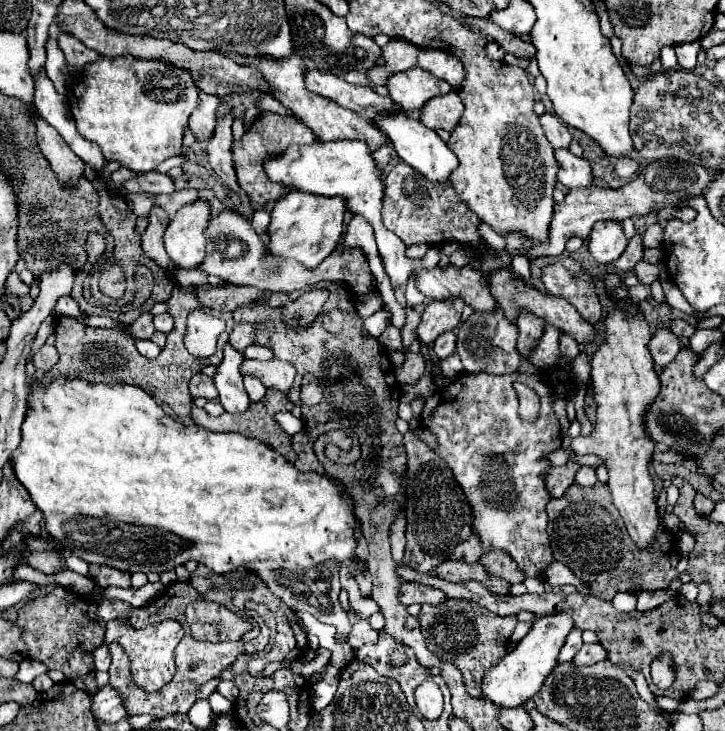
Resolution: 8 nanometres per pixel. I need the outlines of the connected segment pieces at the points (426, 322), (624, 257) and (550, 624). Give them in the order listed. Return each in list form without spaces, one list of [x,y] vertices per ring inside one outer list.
[[[433,300],[433,302],[429,302],[421,316],[421,324],[415,330],[417,340],[425,346],[431,346],[437,336],[451,332],[459,324],[463,308],[465,308],[465,304],[461,300],[451,300],[451,302]]]
[[[635,234],[635,236],[629,240],[625,252],[615,260],[613,266],[615,266],[617,272],[627,272],[627,270],[631,270],[639,260],[643,260],[643,244],[641,244],[641,236]]]
[[[569,610],[537,618],[529,634],[515,646],[515,650],[511,650],[507,656],[499,660],[499,664],[495,664],[485,672],[481,684],[483,698],[495,702],[501,708],[525,704],[533,694],[537,694],[537,690],[541,690],[543,680],[557,666],[559,650],[565,644],[565,638],[571,630],[573,630],[573,614],[569,614]]]

